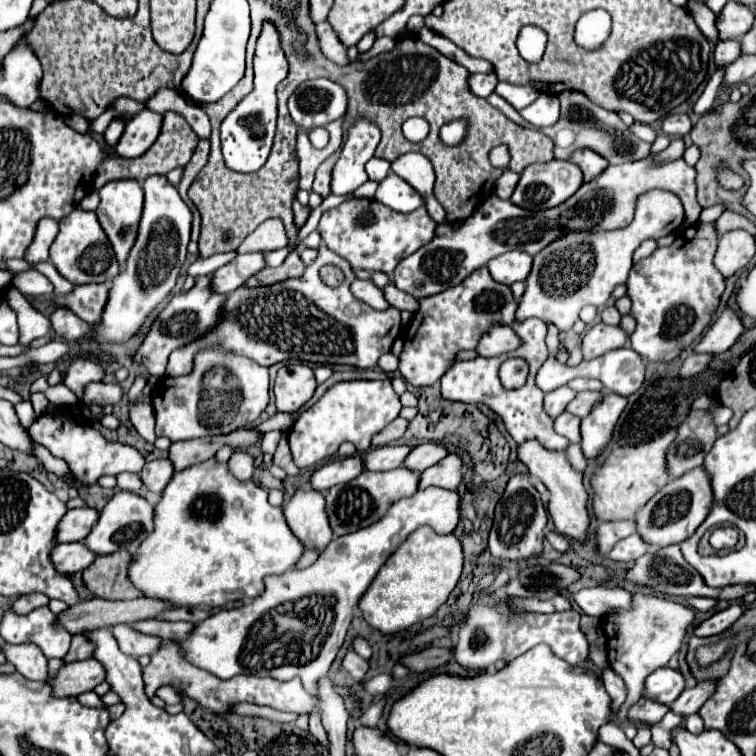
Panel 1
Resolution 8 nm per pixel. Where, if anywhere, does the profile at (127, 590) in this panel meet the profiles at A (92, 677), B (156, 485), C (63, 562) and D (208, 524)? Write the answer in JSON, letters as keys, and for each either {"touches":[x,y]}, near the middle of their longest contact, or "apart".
{"A":"apart","B":"apart","C":{"touches":[91,563]},"D":{"touches":[130,579]}}

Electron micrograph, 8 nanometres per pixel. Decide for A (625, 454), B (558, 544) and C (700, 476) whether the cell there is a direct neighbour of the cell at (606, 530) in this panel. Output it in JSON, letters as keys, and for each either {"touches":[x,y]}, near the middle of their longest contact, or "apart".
{"A":{"touches":[616,520]},"B":"apart","C":{"touches":[636,525]}}

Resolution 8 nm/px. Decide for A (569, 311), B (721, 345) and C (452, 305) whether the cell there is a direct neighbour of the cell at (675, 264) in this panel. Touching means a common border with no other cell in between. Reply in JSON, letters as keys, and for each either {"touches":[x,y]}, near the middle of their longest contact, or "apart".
{"A":{"touches":[629,273]},"B":{"touches":[705,329]},"C":"apart"}

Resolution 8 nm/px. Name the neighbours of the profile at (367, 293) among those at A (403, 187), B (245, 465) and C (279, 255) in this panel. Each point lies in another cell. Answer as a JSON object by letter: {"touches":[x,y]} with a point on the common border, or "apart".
{"A":"apart","B":"apart","C":"apart"}

